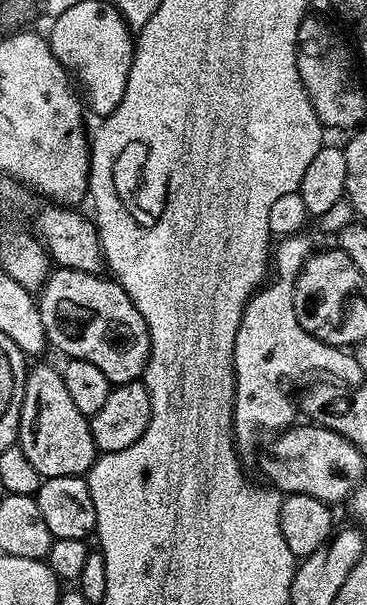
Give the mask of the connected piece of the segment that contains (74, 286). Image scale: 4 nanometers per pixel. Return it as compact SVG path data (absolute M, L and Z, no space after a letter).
M57 267L49 271L48 280L38 293L38 303L49 345L53 349L56 347L64 358L91 362L98 366L98 370L102 370L102 374L106 374L106 378L114 386L129 384L143 377L144 367L148 364L148 355L152 349L150 334L142 314L138 314L138 306L134 306L126 290L122 290L122 286L115 278Z

